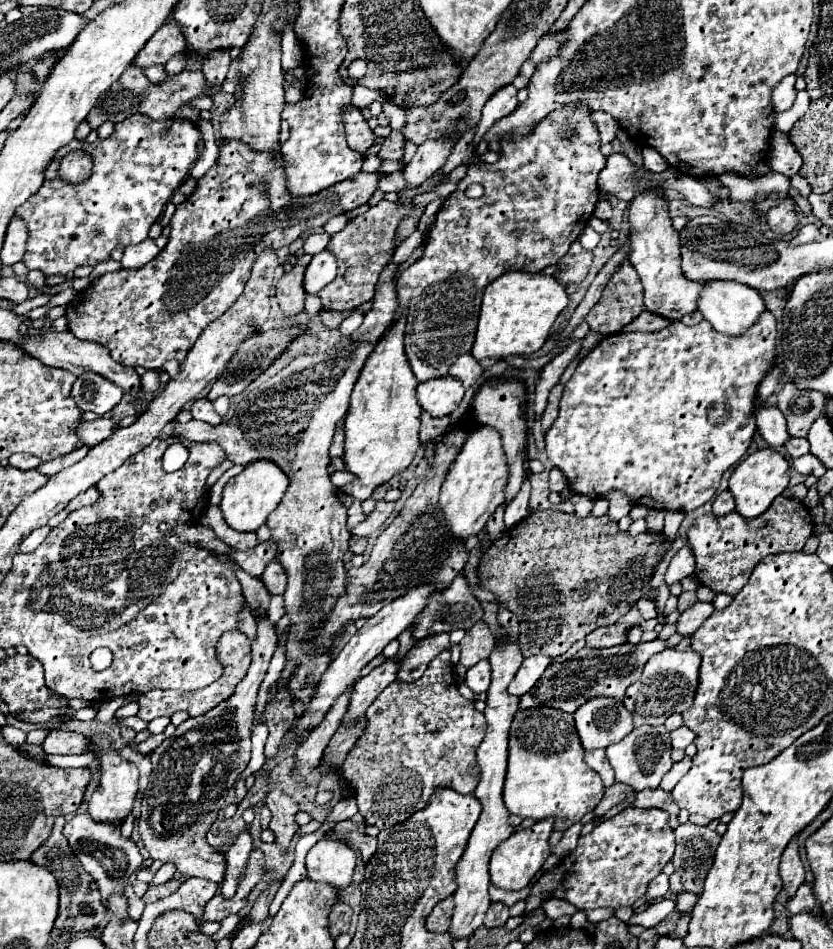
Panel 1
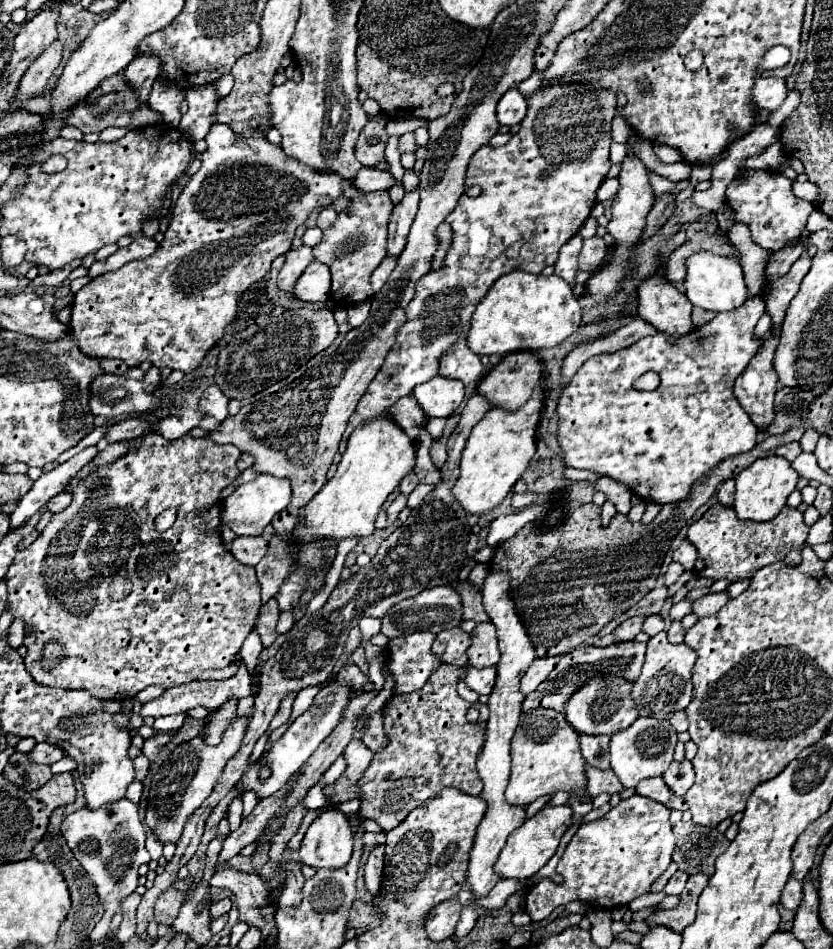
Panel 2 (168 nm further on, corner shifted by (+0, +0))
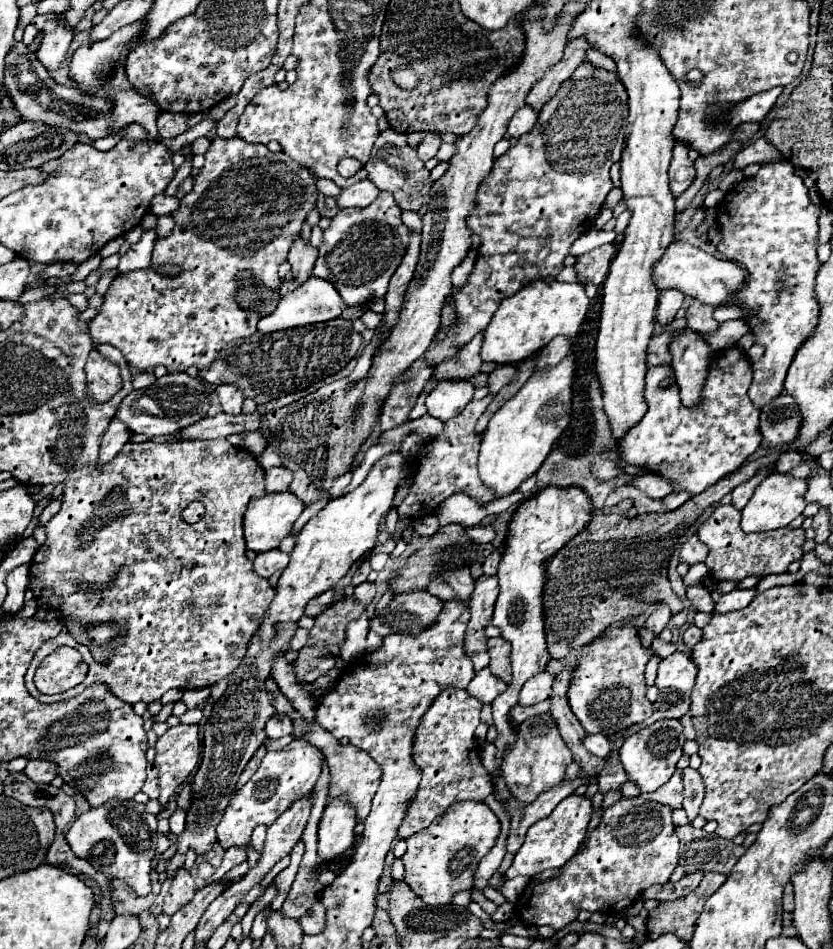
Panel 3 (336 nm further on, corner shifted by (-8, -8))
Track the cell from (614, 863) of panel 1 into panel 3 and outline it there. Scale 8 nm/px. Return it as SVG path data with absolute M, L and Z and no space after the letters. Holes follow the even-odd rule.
M623 798L619 804L607 808L601 816L599 826L591 832L585 848L573 856L565 866L559 878L553 880L531 880L525 888L523 896L517 902L517 912L523 922L533 926L551 926L555 930L565 928L569 922L573 922L579 914L579 910L589 912L603 912L603 914L615 914L623 912L627 906L631 906L641 892L645 892L653 884L665 884L673 870L677 868L679 858L679 838L675 834L675 824L671 820L671 808L663 804L649 802L645 798Z

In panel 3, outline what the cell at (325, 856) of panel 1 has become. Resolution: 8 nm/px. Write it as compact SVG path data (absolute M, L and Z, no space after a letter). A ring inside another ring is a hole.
M345 798L329 802L319 822L317 856L321 860L333 860L347 854L355 844L355 824L355 808L347 806Z

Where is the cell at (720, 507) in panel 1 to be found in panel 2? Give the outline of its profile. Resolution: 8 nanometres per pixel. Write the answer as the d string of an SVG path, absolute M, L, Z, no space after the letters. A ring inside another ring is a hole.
M729 478L729 480L725 480L725 482L721 484L721 488L719 488L719 492L717 492L717 498L719 498L721 504L733 506L733 498L735 498L735 480L733 480L733 478Z

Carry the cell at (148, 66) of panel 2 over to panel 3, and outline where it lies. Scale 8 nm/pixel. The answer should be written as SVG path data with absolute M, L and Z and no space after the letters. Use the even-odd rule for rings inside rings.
M137 88L119 90L113 98L113 126L123 128L131 122L141 124L151 140L157 140L157 116L159 106L151 96L141 94Z

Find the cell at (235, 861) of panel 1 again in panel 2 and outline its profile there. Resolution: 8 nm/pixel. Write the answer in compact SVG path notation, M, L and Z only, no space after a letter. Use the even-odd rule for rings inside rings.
M223 898L223 900L215 902L215 904L213 904L211 908L209 908L209 914L211 914L211 920L219 918L221 914L227 914L227 912L231 910L231 906L233 906L233 902L231 902L229 898Z

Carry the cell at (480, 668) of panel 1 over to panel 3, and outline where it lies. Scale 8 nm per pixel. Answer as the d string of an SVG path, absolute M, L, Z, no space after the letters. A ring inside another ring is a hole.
M483 668L481 672L475 672L473 680L467 686L467 692L477 698L481 704L491 704L499 694L507 690L507 684L495 678L489 668Z

